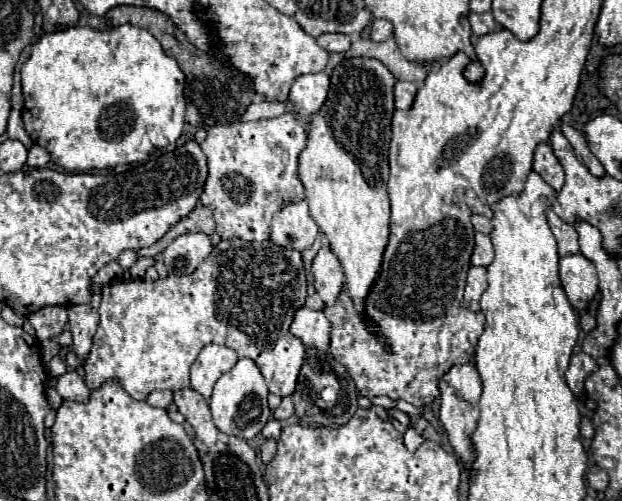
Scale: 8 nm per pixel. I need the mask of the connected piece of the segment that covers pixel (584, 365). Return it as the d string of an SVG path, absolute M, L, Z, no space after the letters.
M583 352L571 356L571 364L565 372L565 378L567 378L567 384L575 396L583 394L583 390L585 390L583 382L591 372L595 372L595 368L597 368L597 362L591 356L587 356Z

